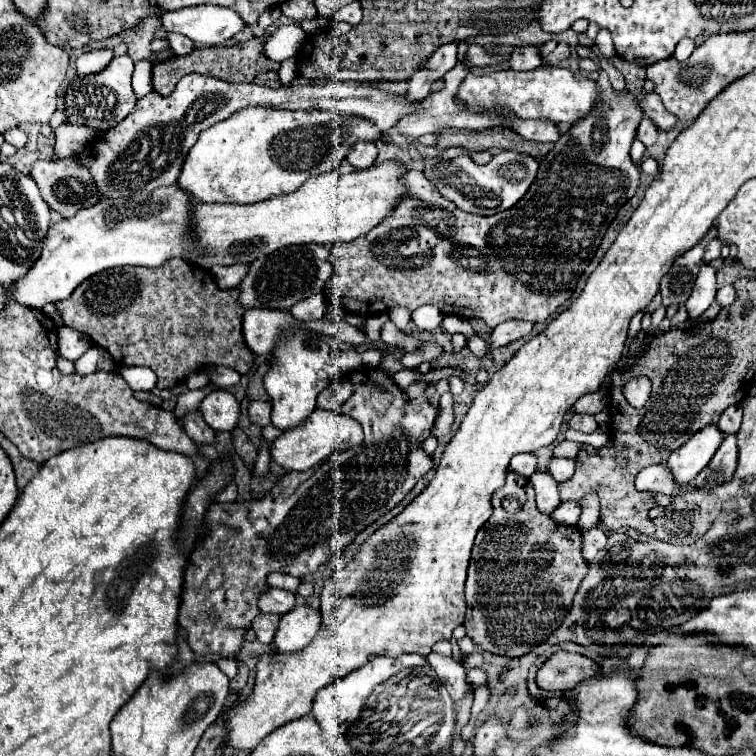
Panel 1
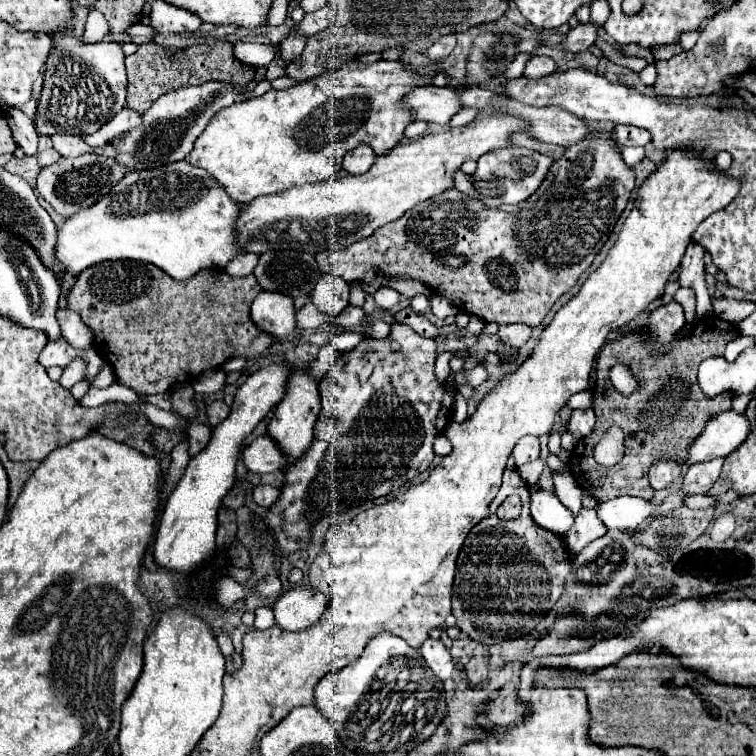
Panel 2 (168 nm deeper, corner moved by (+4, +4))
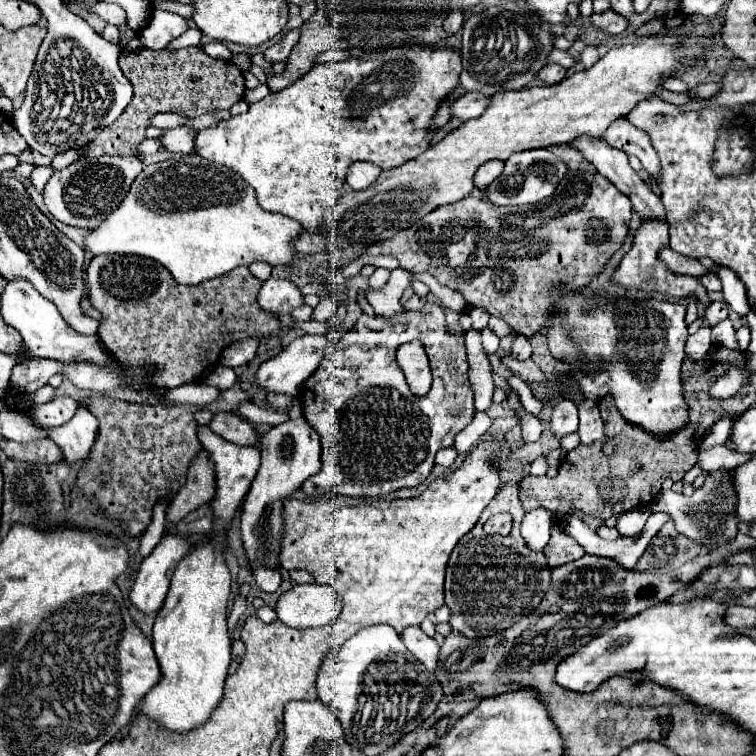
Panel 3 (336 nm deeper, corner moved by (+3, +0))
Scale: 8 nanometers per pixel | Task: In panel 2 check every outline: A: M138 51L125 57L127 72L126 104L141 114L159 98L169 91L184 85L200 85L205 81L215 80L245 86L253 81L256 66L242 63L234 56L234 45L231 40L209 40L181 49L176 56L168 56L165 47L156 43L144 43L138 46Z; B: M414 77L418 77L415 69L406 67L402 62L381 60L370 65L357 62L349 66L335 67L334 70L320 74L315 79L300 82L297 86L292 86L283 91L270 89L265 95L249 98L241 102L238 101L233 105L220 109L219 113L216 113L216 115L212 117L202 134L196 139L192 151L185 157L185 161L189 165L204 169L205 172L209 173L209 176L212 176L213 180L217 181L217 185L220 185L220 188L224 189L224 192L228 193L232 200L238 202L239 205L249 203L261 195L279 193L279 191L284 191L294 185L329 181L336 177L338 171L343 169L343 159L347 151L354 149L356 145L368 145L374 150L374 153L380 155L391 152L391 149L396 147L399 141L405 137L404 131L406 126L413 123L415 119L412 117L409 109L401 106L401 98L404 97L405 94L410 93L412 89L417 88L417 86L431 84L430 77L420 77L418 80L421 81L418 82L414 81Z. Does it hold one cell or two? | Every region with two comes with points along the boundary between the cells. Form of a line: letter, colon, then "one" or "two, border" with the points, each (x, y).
A: one
B: one

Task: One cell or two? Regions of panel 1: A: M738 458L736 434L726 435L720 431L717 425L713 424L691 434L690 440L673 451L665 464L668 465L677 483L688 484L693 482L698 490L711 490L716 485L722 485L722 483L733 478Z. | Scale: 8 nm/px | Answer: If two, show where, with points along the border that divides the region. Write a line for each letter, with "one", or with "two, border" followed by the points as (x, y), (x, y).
A: two, border (726, 435), (711, 458), (694, 477), (693, 481)

